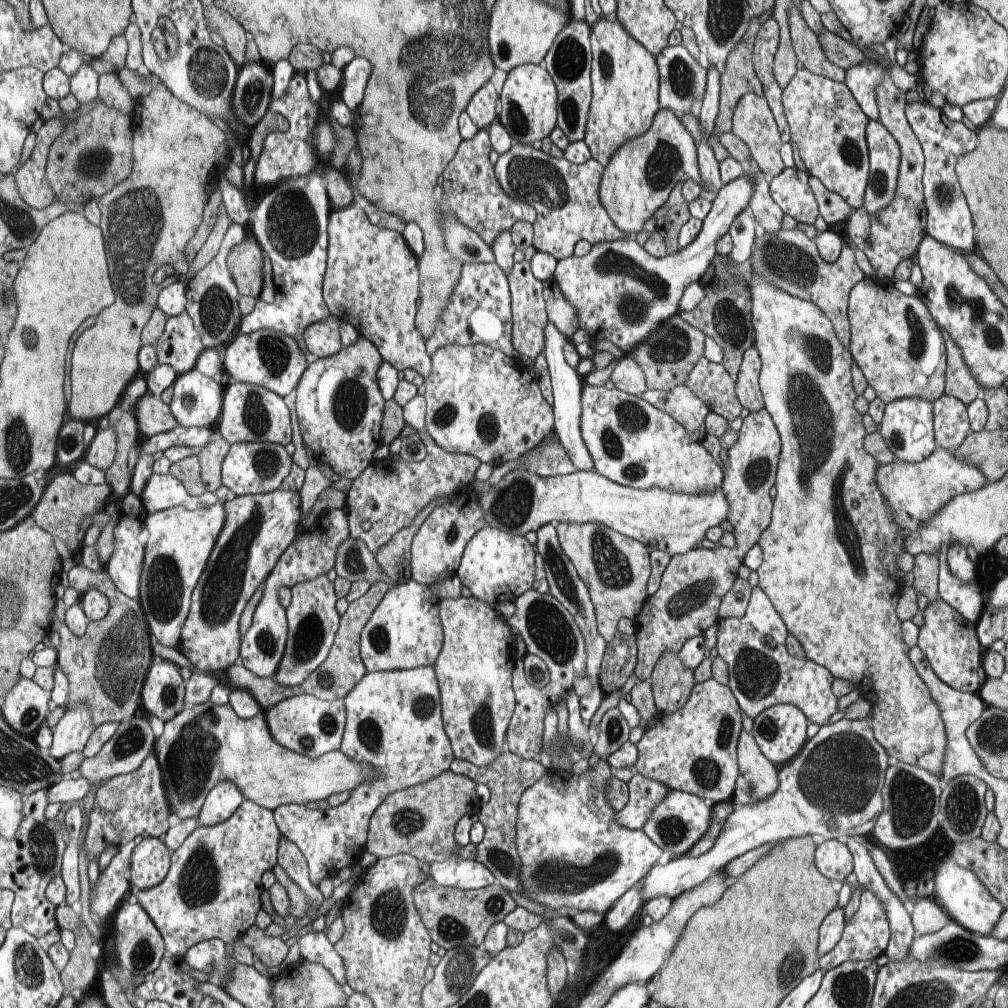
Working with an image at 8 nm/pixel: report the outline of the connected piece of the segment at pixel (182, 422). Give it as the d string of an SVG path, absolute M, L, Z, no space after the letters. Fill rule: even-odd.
M194 368L176 378L168 403L180 427L208 428L223 406L222 388Z

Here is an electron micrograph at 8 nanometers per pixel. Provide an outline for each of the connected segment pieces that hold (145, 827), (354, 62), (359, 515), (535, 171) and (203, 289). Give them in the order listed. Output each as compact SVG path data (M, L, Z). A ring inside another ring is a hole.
M150 752L136 770L114 776L104 781L95 794L94 805L89 816L89 829L85 838L86 863L99 862L103 845L118 848L134 840L136 836L162 838L170 830L170 806L163 781L163 771L155 752Z
M354 57L342 72L341 100L352 110L353 113L359 109L363 101L363 92L370 78L372 66L366 58Z
M425 429L418 433L427 448L424 460L412 462L410 458L402 458L399 464L391 456L376 460L370 463L362 476L352 481L351 490L347 493L351 537L363 540L374 556L403 528L411 527L424 508L456 493L462 487L472 485L476 471L482 466L479 457L456 454L440 448ZM367 522L370 522L370 528L364 529L362 525Z
M513 142L512 148L501 154L496 162L496 180L499 180L500 188L503 188L508 196L530 202L536 208L538 220L535 224L535 247L559 261L572 256L576 244L584 240L595 245L634 237L634 235L628 236L628 233L622 232L603 206L599 191L605 170L603 164L592 158L584 164L574 164L564 156L558 159L552 157L533 144Z
M232 223L228 227L216 256L186 284L186 311L188 316L192 318L198 334L200 334L200 340L206 349L219 348L222 350L238 334L242 317L238 306L240 294L232 274L228 270L228 254L234 246L238 246L246 238L246 233L245 226Z

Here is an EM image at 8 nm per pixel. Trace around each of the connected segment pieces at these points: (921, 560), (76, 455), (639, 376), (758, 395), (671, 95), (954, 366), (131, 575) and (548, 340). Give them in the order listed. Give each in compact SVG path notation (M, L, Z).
M924 553L917 554L915 556L913 574L913 587L918 594L924 594L929 602L934 602L934 600L940 599L938 592L938 555Z
M68 419L64 424L63 430L59 432L58 452L56 456L59 457L60 464L70 466L78 460L82 460L85 456L87 447L84 446L82 434L84 434L85 423Z
M625 354L614 366L610 379L617 389L634 396L640 397L647 389L645 374L630 354Z
M755 347L746 350L735 382L735 389L740 404L749 412L760 412L764 408L765 401L759 384L762 368L763 361L758 350Z
M668 45L658 56L660 67L660 104L677 117L688 114L694 102L704 96L706 66L690 56L684 45Z
M941 330L947 350L947 369L945 372L945 394L952 395L965 405L970 404L976 397L982 395L982 388L974 376L970 374L964 362L964 356L948 332Z
M132 514L122 515L114 528L114 552L110 556L110 560L106 562L106 574L110 576L110 580L114 582L116 588L120 589L126 596L132 600L139 599L139 586L142 582L142 558L146 558L147 546L142 546L138 542L138 534L140 534L140 522L136 518L130 518Z
M548 320L546 328L544 328L544 354L546 355L546 362L548 369L546 373L550 375L551 386L553 390L552 408L555 416L555 432L560 438L560 443L570 454L571 461L575 465L576 470L592 470L594 469L593 460L590 456L589 450L581 434L581 416L582 416L582 390L584 390L584 377L578 373L575 368L570 367L564 359L563 346L568 342L568 338Z

